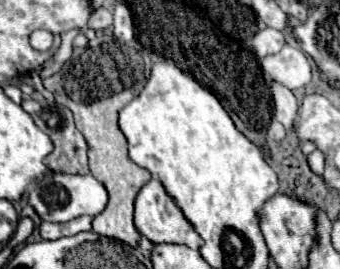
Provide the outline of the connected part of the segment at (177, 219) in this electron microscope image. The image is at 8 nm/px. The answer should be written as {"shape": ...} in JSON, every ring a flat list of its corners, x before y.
{"shape":[[149,180,141,192,137,194,135,200,135,226,137,230,149,238,153,244,161,244,161,242,173,242,173,244,185,244,189,248,199,248,199,234,195,232,195,228,183,218,183,212,175,206,175,202,171,200,171,196,165,192,163,184,159,180]]}

